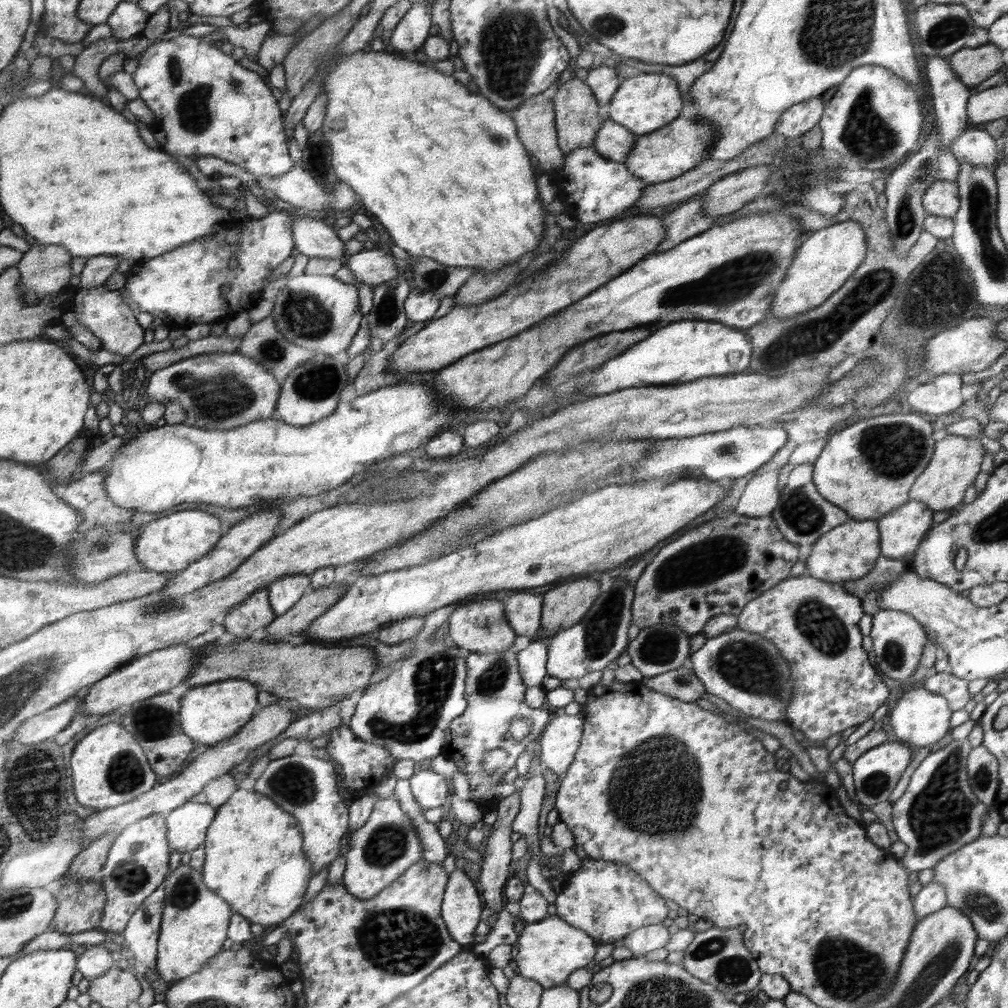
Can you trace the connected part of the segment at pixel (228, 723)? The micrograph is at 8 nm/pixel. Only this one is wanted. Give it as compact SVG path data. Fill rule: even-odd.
M241 679L185 688L184 694L182 708L184 730L195 741L210 746L236 736L239 730L250 721L256 706L259 706L259 700L256 700L256 696L259 696L256 685Z

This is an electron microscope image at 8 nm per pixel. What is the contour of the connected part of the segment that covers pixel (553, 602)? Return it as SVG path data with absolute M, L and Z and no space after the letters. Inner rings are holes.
M592 578L559 585L544 593L542 628L546 635L576 626L589 612L600 594L600 582Z

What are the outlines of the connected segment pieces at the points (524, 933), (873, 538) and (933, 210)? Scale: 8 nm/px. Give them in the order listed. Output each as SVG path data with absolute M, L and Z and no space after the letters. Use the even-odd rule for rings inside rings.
M557 915L547 916L532 924L522 924L518 934L514 947L518 972L524 978L538 982L544 990L566 984L568 976L574 970L584 968L596 954L593 936L588 936L585 930L570 926Z
M850 518L844 524L829 530L807 549L804 560L809 576L840 584L868 576L880 556L881 534L878 534L879 528L874 520L854 520Z
M939 180L928 187L922 204L930 215L954 218L960 204L959 186L952 181Z

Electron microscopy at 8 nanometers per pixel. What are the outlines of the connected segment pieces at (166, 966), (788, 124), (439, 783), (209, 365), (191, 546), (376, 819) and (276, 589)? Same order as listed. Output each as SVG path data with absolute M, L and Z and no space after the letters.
M186 858L167 878L168 901L160 944L156 972L168 982L178 982L205 970L205 966L224 952L229 930L236 911L220 894L205 883L203 869L194 868Z
M824 96L815 97L786 109L776 124L775 132L785 136L788 140L802 137L805 132L819 124L825 100Z
M417 768L409 781L413 797L421 808L444 807L444 802L448 798L446 776L435 773L431 769Z
M206 353L157 370L148 386L146 399L178 401L188 411L188 425L206 430L235 430L272 416L281 391L281 382L262 363L236 353Z
M184 510L142 527L137 541L141 570L178 575L217 548L226 535L222 519L205 510Z
M378 799L367 823L348 834L347 863L343 885L356 898L368 900L393 884L406 870L422 860L424 845L416 825L397 799Z
M288 575L274 581L269 585L270 602L272 603L273 613L282 616L289 612L294 605L309 590L310 578L308 575Z

